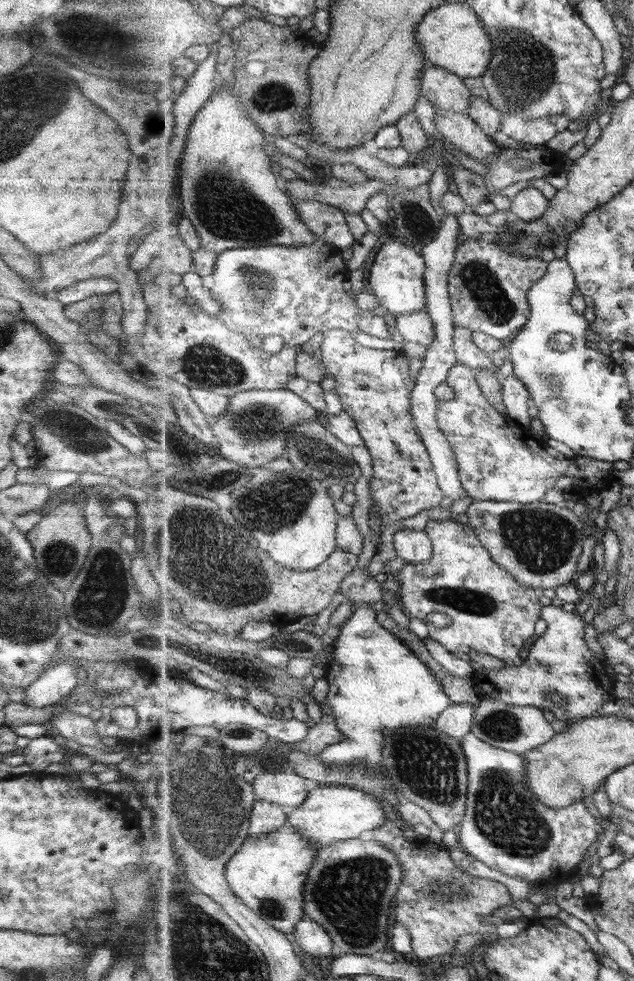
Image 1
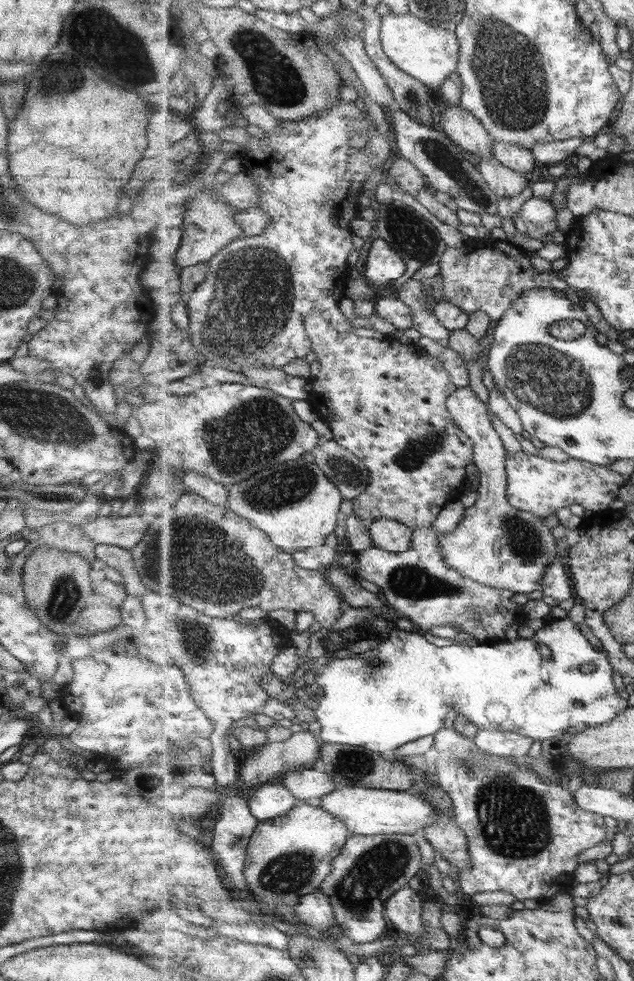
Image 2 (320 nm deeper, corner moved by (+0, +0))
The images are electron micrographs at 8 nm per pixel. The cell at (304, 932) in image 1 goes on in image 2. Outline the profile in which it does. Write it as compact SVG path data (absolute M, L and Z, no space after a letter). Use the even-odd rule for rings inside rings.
M321 888L300 897L295 908L302 918L301 923L319 933L329 932L336 925L337 917L331 897Z

